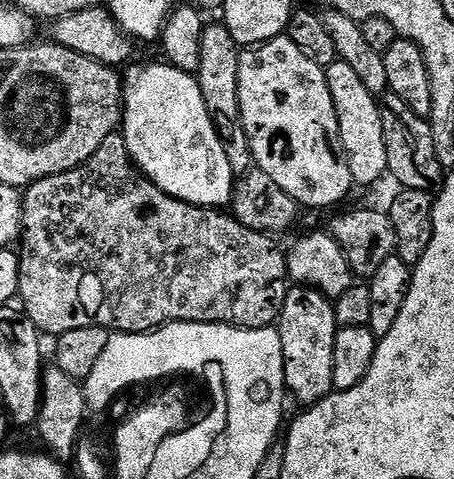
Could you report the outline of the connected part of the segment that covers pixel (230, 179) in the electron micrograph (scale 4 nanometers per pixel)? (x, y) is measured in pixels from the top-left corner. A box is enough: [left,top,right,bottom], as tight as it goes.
[121,64,237,209]

